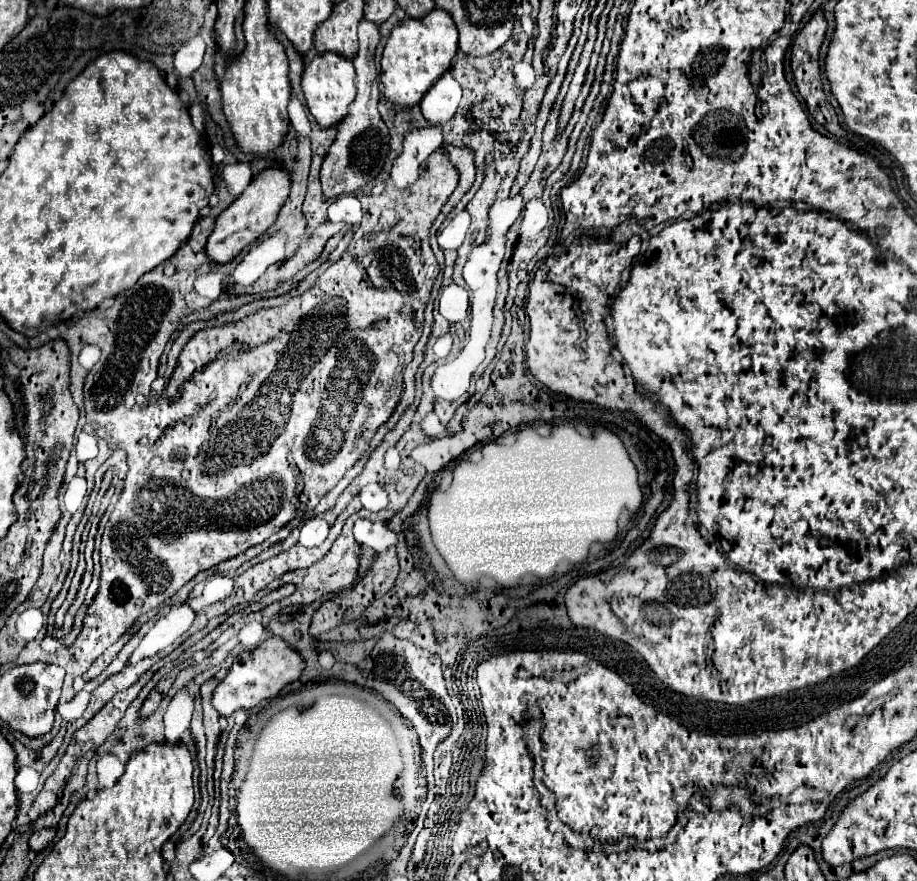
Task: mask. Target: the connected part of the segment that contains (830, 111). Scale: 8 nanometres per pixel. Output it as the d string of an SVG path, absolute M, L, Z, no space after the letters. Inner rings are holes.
M818 10L810 22L800 30L800 34L796 36L794 44L792 44L792 72L794 72L794 80L796 80L796 86L798 90L802 92L808 108L810 108L810 114L816 116L816 122L820 122L822 126L830 126L828 130L840 138L846 138L848 132L840 126L838 122L838 114L836 110L832 108L830 100L826 98L824 94L824 84L822 84L822 72L820 72L820 46L824 42L824 36L826 36L826 30L828 30L828 24L826 24L826 18L822 14L822 10ZM830 116L830 118L828 118Z

